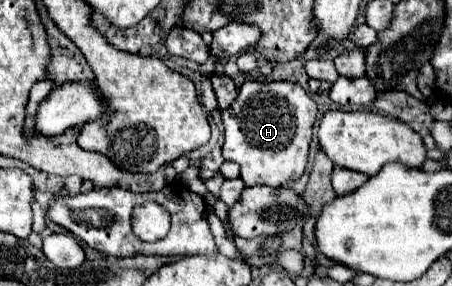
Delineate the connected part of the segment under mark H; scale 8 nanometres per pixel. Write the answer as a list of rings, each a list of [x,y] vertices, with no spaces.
[[[246,81],[240,87],[230,111],[226,109],[222,113],[222,123],[226,127],[222,155],[226,161],[240,165],[240,179],[244,181],[244,187],[280,187],[304,173],[316,113],[316,103],[296,83]]]

